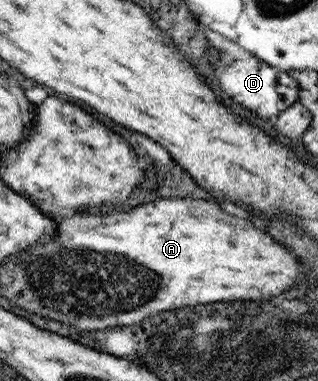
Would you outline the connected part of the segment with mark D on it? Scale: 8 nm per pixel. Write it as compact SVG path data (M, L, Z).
M252 56L226 64L224 68L220 68L218 76L218 90L222 90L222 94L230 98L232 104L246 110L248 116L256 120L260 118L262 122L273 121L283 108L296 101L298 89L297 82L286 72L274 70L263 60Z

